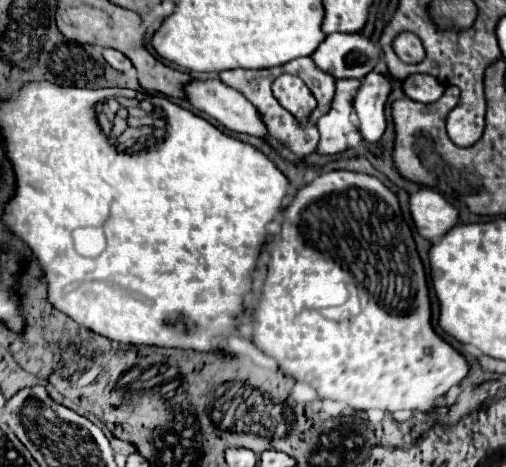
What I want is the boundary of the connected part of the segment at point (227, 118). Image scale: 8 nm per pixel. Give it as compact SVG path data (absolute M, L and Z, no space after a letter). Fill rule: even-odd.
M207 79L207 81L195 81L189 83L185 87L187 99L193 107L197 107L199 111L211 115L213 119L221 121L227 129L237 131L237 133L247 133L247 135L255 135L255 137L267 137L267 127L257 111L257 107L247 101L247 97L243 97L241 91L235 91L233 87L227 87L225 83L221 83L219 79Z

